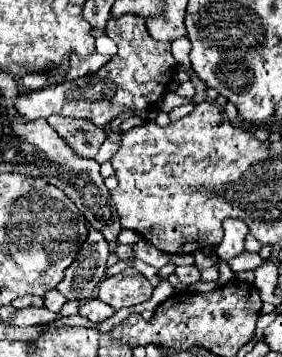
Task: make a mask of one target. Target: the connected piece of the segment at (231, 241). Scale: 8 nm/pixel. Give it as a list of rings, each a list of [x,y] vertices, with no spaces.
[[[226,219],[222,223],[224,227],[224,239],[222,243],[216,247],[216,255],[224,261],[240,255],[244,251],[244,239],[250,233],[246,223],[240,219]]]

